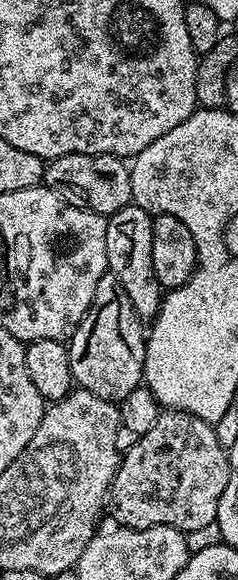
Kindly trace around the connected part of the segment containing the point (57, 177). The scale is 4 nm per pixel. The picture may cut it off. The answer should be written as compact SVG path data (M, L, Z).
M63 154L45 166L44 187L50 188L71 206L108 218L131 203L129 164L120 156L103 154Z

